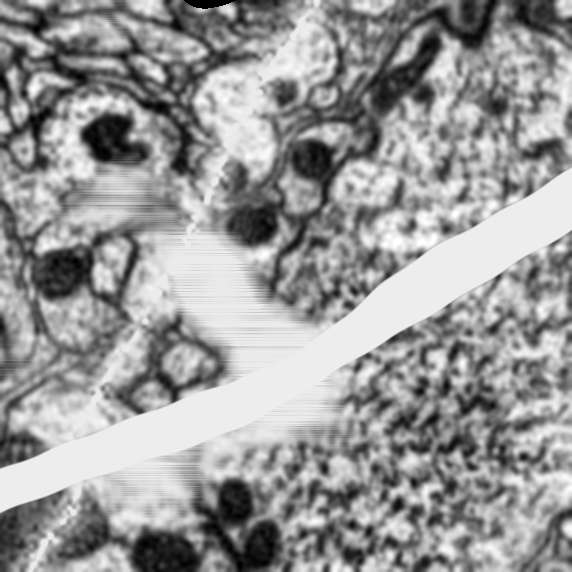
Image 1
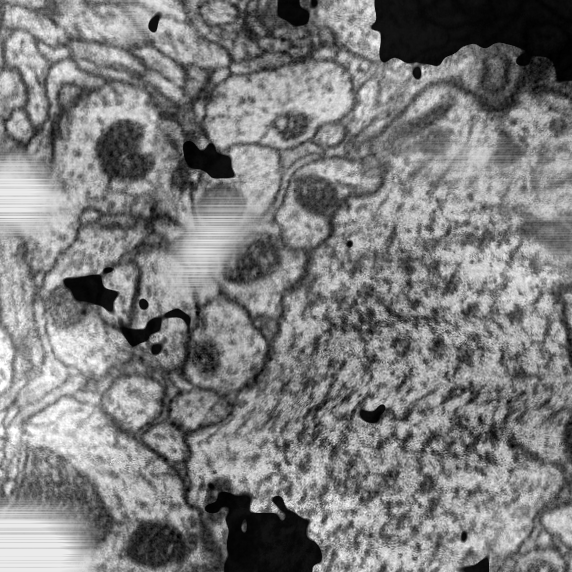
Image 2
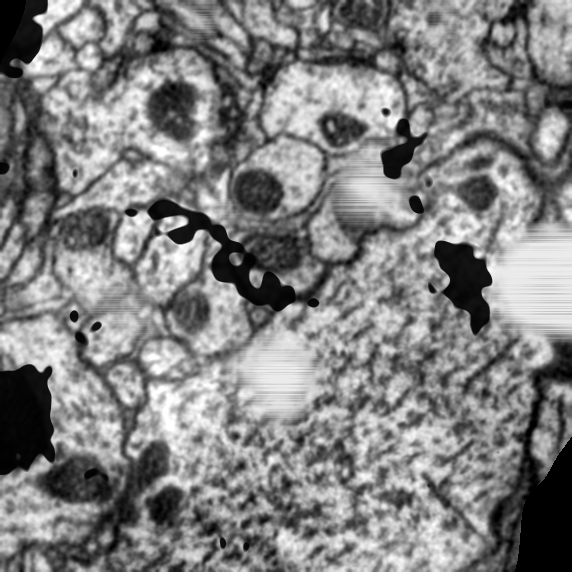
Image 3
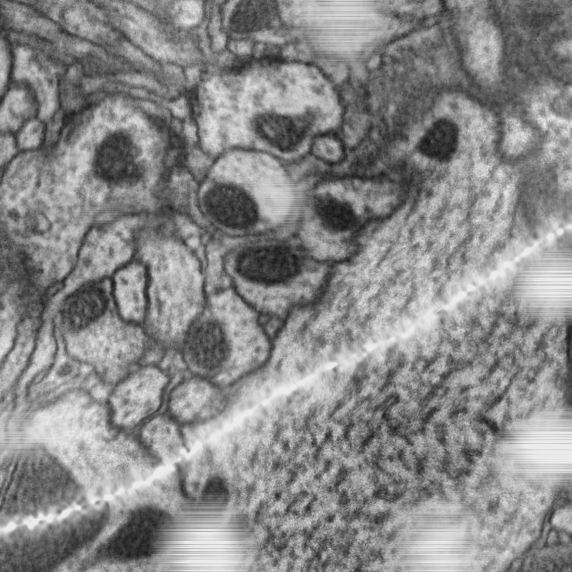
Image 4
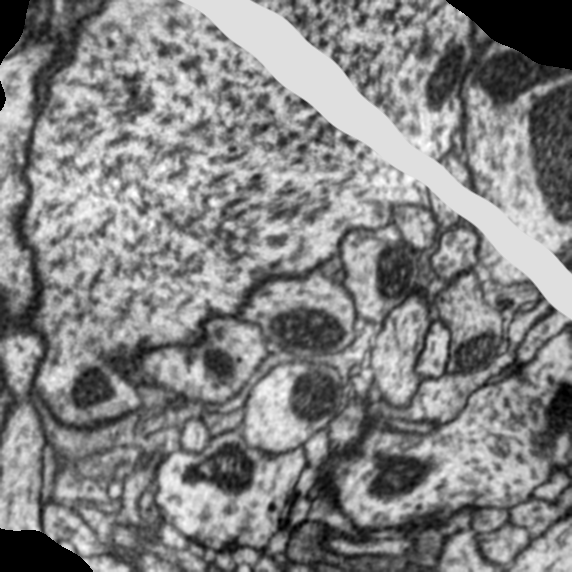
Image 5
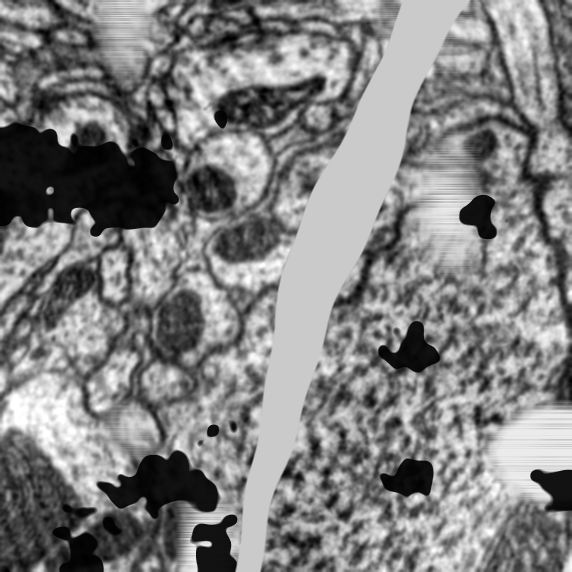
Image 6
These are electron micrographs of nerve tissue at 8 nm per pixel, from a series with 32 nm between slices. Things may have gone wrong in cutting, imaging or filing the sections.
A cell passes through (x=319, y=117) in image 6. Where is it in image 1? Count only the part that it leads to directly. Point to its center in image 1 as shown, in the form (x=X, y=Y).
(x=323, y=98)

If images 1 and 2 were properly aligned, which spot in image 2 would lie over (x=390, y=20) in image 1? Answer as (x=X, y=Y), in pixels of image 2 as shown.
(x=407, y=72)

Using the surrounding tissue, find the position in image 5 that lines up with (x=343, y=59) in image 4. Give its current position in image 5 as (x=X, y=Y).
(x=141, y=511)

